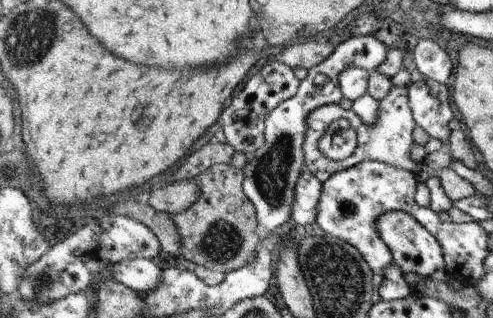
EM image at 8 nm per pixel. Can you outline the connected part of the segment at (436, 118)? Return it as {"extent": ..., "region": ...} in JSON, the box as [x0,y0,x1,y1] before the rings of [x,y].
{"extent":[407,79,454,151],"region":[[[427,79],[414,82],[407,88],[415,121],[419,122],[420,127],[431,138],[442,141],[442,145],[448,151],[450,145],[448,139],[451,134],[448,123],[454,118],[454,113],[450,107],[447,85]]]}

